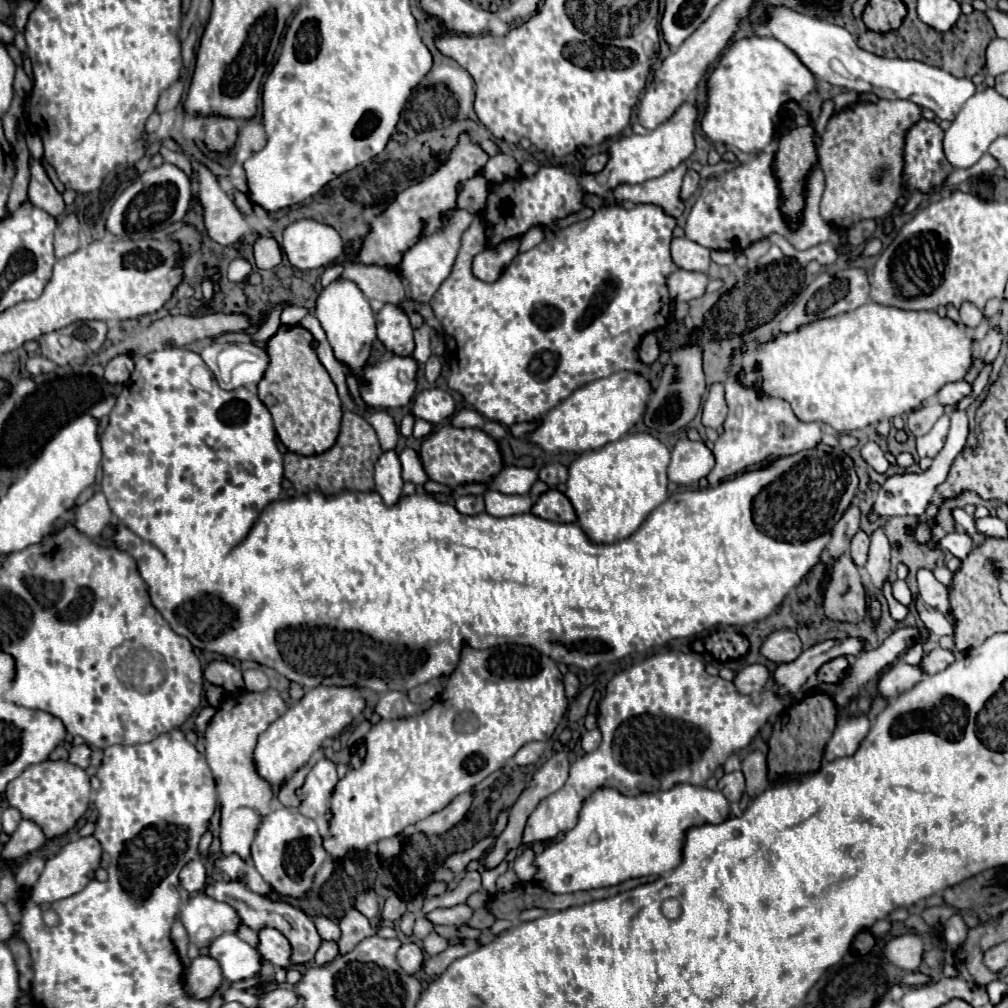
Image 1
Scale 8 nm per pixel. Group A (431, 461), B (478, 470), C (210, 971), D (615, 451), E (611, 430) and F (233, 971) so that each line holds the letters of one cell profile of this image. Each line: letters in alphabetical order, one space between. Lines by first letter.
A B
C
D
E
F

